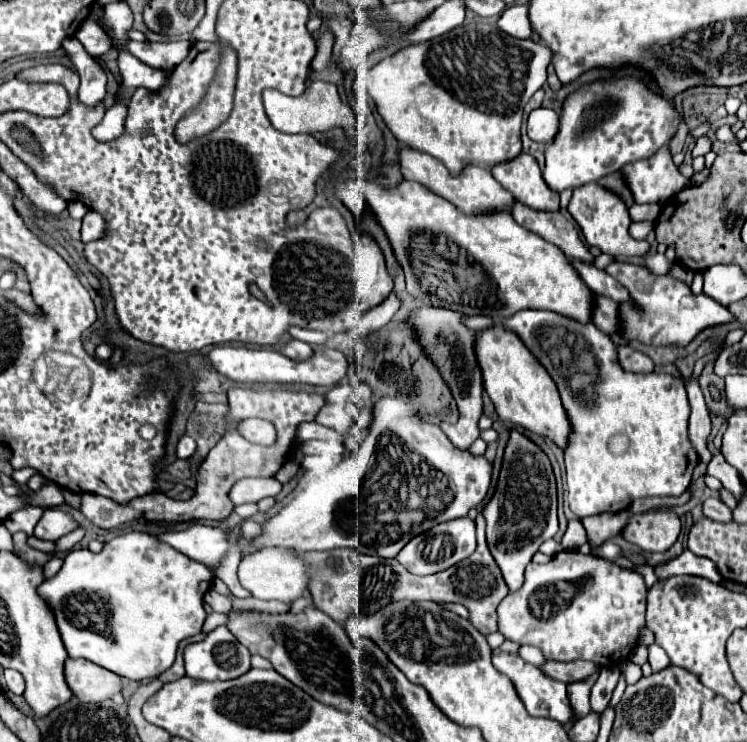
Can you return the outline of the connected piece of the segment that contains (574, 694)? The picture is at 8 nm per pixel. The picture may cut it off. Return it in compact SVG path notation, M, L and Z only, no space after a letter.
M598 672L590 674L586 680L580 680L580 682L574 682L574 684L568 684L568 698L570 698L570 704L574 708L574 712L578 712L578 718L580 716L586 716L590 712L590 702L588 702L588 696L590 696L590 690L594 686L598 678Z

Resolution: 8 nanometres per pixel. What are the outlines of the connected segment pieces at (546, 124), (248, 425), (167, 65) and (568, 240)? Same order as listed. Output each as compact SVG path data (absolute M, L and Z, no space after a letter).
M534 108L528 114L526 130L528 136L536 142L548 142L554 138L554 132L558 128L558 114L550 108Z
M246 418L238 424L236 428L248 442L252 444L262 444L262 446L274 446L278 436L276 436L276 428L262 420L262 418Z
M189 41L177 42L128 42L128 50L152 68L174 70L190 51Z
M514 204L512 216L520 226L538 234L546 242L556 244L570 258L576 258L576 260L588 262L588 264L594 262L594 256L590 254L588 246L580 240L574 224L568 222L560 212L538 212L538 210L526 208L522 204Z

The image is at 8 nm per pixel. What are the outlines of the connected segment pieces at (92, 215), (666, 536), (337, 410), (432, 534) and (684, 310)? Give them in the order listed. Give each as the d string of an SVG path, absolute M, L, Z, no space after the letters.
M86 212L86 216L82 218L82 230L80 230L80 240L86 244L86 242L92 242L92 240L98 240L98 236L102 236L104 232L104 226L106 222L102 220L102 216L98 212Z
M652 510L636 514L622 536L644 552L666 552L680 534L680 518L672 510Z
M336 404L322 406L322 410L316 416L316 422L326 428L336 430L342 436L350 430L350 416L346 414L346 410L342 406L336 406Z
M464 516L464 518L450 520L450 522L442 522L442 524L434 526L432 530L414 536L402 548L402 552L396 556L396 560L400 564L404 564L412 574L426 576L426 574L436 574L436 572L442 572L442 570L458 564L460 560L468 558L474 550L476 550L476 524L474 524L474 520Z
M614 262L606 268L606 272L616 278L620 284L624 284L630 290L630 296L640 306L640 310L634 308L622 308L622 318L626 318L626 338L624 340L640 340L654 346L684 346L688 344L700 330L716 324L730 322L730 312L714 302L712 298L698 294L694 296L690 292L690 286L686 286L680 280L658 276L650 272L646 266L630 264L630 262Z

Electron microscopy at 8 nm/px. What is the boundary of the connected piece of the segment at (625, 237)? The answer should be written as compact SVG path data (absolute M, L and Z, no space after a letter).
M592 182L586 186L578 186L572 194L568 210L572 218L578 222L578 226L582 228L582 234L590 246L598 246L606 254L616 254L624 258L642 256L648 250L648 244L644 240L634 240L628 234L628 226L632 224L632 220L630 220L628 206L624 204L624 200L600 184Z

